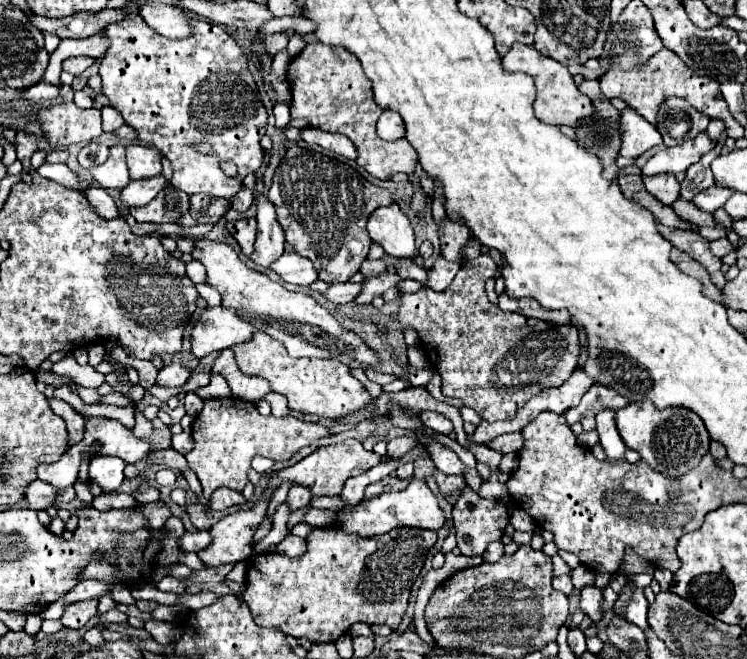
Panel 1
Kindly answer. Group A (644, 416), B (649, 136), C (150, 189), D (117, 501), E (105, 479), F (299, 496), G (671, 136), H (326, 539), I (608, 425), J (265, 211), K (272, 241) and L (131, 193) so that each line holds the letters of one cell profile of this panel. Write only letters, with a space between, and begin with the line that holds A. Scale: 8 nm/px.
A
B
C L
D
E
F
G
H
I
J K

